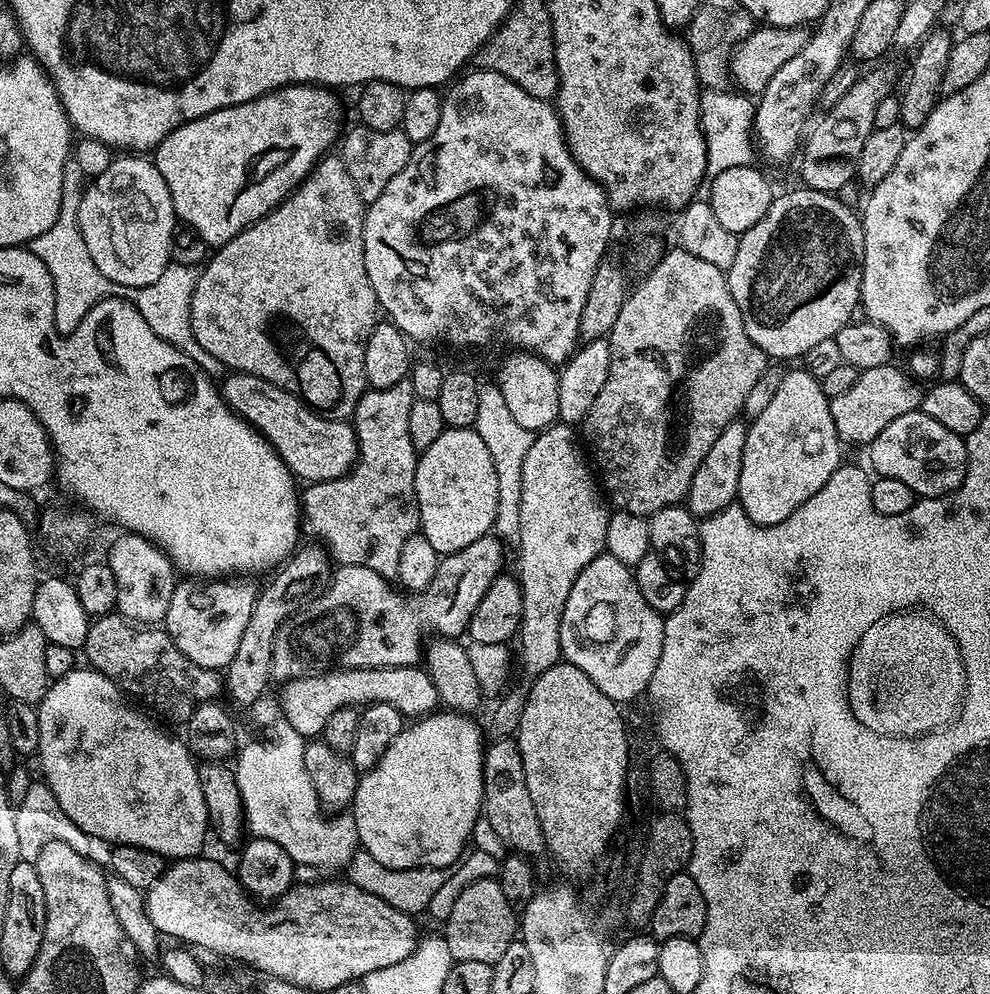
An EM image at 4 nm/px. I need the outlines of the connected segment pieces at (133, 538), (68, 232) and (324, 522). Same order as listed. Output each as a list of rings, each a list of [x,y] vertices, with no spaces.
[[[124,532],[109,546],[106,562],[110,570],[114,570],[114,578],[118,582],[116,612],[136,626],[159,625],[164,619],[166,609],[170,607],[170,594],[174,594],[178,583],[178,572],[172,559],[153,540],[147,540],[146,537],[139,536],[137,532]]]
[[[70,158],[62,174],[62,206],[54,226],[26,245],[35,256],[42,258],[42,262],[46,262],[50,270],[50,278],[54,282],[54,322],[56,331],[61,334],[73,332],[93,306],[115,297],[118,292],[117,285],[112,284],[98,266],[94,266],[94,258],[90,258],[86,238],[82,238],[82,230],[78,226],[78,206],[84,197],[85,187],[85,174],[76,159]]]
[[[408,380],[398,382],[389,388],[373,388],[365,391],[364,397],[358,402],[355,412],[350,417],[350,423],[356,429],[356,441],[358,442],[359,457],[354,467],[352,467],[346,475],[326,482],[318,482],[317,484],[309,483],[308,489],[302,492],[302,528],[305,533],[312,535],[313,541],[319,542],[323,547],[328,549],[329,557],[337,565],[343,566],[353,564],[354,566],[366,566],[370,570],[374,570],[379,576],[385,578],[395,577],[398,570],[398,558],[402,558],[402,546],[406,546],[406,542],[410,537],[420,532],[420,511],[418,510],[418,498],[416,497],[416,461],[418,453],[414,442],[410,442],[410,406],[417,400],[414,390],[410,386]]]

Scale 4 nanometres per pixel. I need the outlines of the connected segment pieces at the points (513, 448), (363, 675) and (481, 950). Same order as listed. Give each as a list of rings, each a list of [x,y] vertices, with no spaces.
[[[499,386],[481,387],[478,394],[478,418],[475,425],[478,438],[486,442],[486,450],[490,450],[490,459],[494,461],[494,471],[498,474],[498,510],[494,525],[495,535],[501,541],[515,541],[519,534],[519,506],[522,497],[522,464],[526,454],[530,451],[534,433],[526,430],[510,414],[506,407],[506,398],[502,398],[502,390]]]
[[[402,666],[401,668],[341,668],[331,672],[317,672],[315,676],[300,676],[296,680],[287,681],[280,692],[280,708],[283,719],[298,730],[305,738],[316,738],[321,735],[334,710],[339,708],[355,708],[370,704],[392,704],[406,718],[423,718],[437,711],[440,695],[430,679],[427,671],[420,666]]]
[[[499,879],[474,880],[454,902],[448,919],[443,921],[442,935],[446,946],[450,946],[453,961],[486,962],[493,965],[502,958],[506,946],[518,936],[518,916],[514,905],[502,894]]]

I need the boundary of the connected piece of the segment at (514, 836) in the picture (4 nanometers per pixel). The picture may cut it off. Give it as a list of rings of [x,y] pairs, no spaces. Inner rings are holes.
[[[513,737],[495,739],[487,745],[484,755],[484,807],[483,819],[488,819],[488,828],[508,848],[513,848],[513,853],[524,858],[545,855],[544,835],[542,826],[538,822],[538,810],[534,810],[534,801],[530,798],[530,789],[526,787],[526,770],[523,770],[521,751]]]

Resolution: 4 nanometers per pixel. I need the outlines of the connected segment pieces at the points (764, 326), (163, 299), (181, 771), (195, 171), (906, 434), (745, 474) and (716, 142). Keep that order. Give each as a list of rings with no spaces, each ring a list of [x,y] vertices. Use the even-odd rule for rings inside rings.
[[[797,186],[793,192],[784,192],[781,196],[779,193],[773,199],[770,210],[766,210],[762,222],[754,222],[754,226],[750,226],[750,230],[739,233],[738,254],[734,254],[734,262],[726,270],[730,294],[734,298],[734,302],[738,302],[738,310],[742,314],[746,334],[750,334],[754,346],[758,346],[763,350],[765,356],[773,361],[792,360],[795,356],[807,357],[808,352],[814,350],[814,346],[818,346],[818,342],[835,340],[838,332],[850,323],[856,316],[854,315],[855,312],[858,312],[860,308],[862,266],[864,265],[864,226],[861,217],[857,213],[855,216],[848,208],[850,208],[849,205],[833,193],[819,192],[813,188]]]
[[[169,263],[168,269],[162,274],[162,278],[158,278],[158,282],[145,288],[135,289],[131,293],[130,299],[132,305],[142,314],[142,318],[146,318],[150,330],[154,330],[154,334],[158,334],[158,338],[170,342],[170,346],[174,346],[182,354],[186,354],[186,358],[193,360],[202,372],[208,373],[213,378],[220,378],[226,372],[224,364],[218,362],[218,358],[214,358],[214,354],[202,350],[198,338],[194,338],[194,330],[190,322],[190,302],[194,294],[197,275],[197,269],[193,265]]]
[[[91,666],[74,667],[70,674],[52,680],[36,709],[40,735],[38,764],[43,779],[62,810],[86,834],[104,839],[111,846],[129,844],[154,850],[172,862],[199,857],[210,825],[206,798],[202,798],[198,782],[197,761],[183,739],[175,740],[170,733],[163,732],[151,715],[143,716],[131,703],[135,704],[117,684]],[[46,752],[60,760],[66,758],[72,766],[44,768]]]
[[[287,84],[284,88],[276,88],[272,92],[267,92],[265,96],[259,96],[250,102],[242,102],[229,108],[214,110],[210,114],[186,122],[182,126],[178,126],[170,134],[166,134],[164,141],[154,149],[154,163],[170,190],[170,198],[177,217],[183,223],[185,220],[196,231],[193,233],[203,240],[205,244],[219,246],[230,242],[230,238],[234,238],[239,232],[246,230],[251,224],[261,220],[270,210],[277,208],[309,176],[313,166],[331,149],[328,147],[332,143],[335,145],[341,139],[342,127],[340,128],[340,123],[344,120],[344,108],[340,105],[340,100],[336,96],[339,95],[333,89],[318,84]]]
[[[919,410],[894,418],[894,422],[872,440],[870,451],[871,471],[876,471],[877,477],[898,478],[898,482],[906,482],[920,498],[948,495],[966,478],[968,445],[965,437],[946,430],[942,422],[934,422],[934,418]]]
[[[785,371],[780,377],[778,391],[766,410],[762,410],[762,414],[748,424],[746,446],[742,450],[742,474],[738,474],[736,495],[744,513],[755,524],[767,528],[790,518],[790,514],[794,514],[794,510],[798,510],[806,498],[814,498],[814,494],[818,494],[818,490],[830,482],[830,474],[834,474],[842,463],[842,441],[834,430],[830,397],[822,390],[820,380],[811,371],[808,372]]]
[[[705,89],[700,95],[700,129],[707,146],[706,179],[700,183],[697,197],[707,199],[710,194],[711,179],[733,166],[746,165],[753,161],[754,127],[756,116],[755,101],[746,94],[723,89]]]

